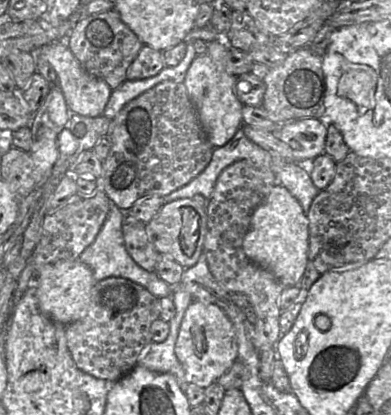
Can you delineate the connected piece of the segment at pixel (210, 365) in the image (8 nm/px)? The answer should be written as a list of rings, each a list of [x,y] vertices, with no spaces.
[[[194,300],[185,311],[175,343],[187,382],[203,388],[216,382],[237,359],[237,350],[234,325],[224,311],[216,304]]]

